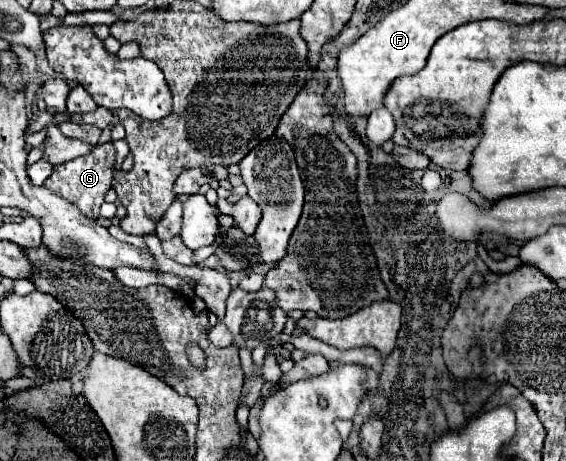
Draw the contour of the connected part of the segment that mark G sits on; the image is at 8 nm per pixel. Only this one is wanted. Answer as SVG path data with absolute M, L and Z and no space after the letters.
M113 143L95 145L87 157L79 157L79 159L73 159L69 163L55 165L51 177L47 177L47 181L45 181L45 187L49 187L55 195L61 195L61 197L73 201L87 217L97 219L103 197L111 189L113 171L115 171L115 155L117 153L115 153Z

